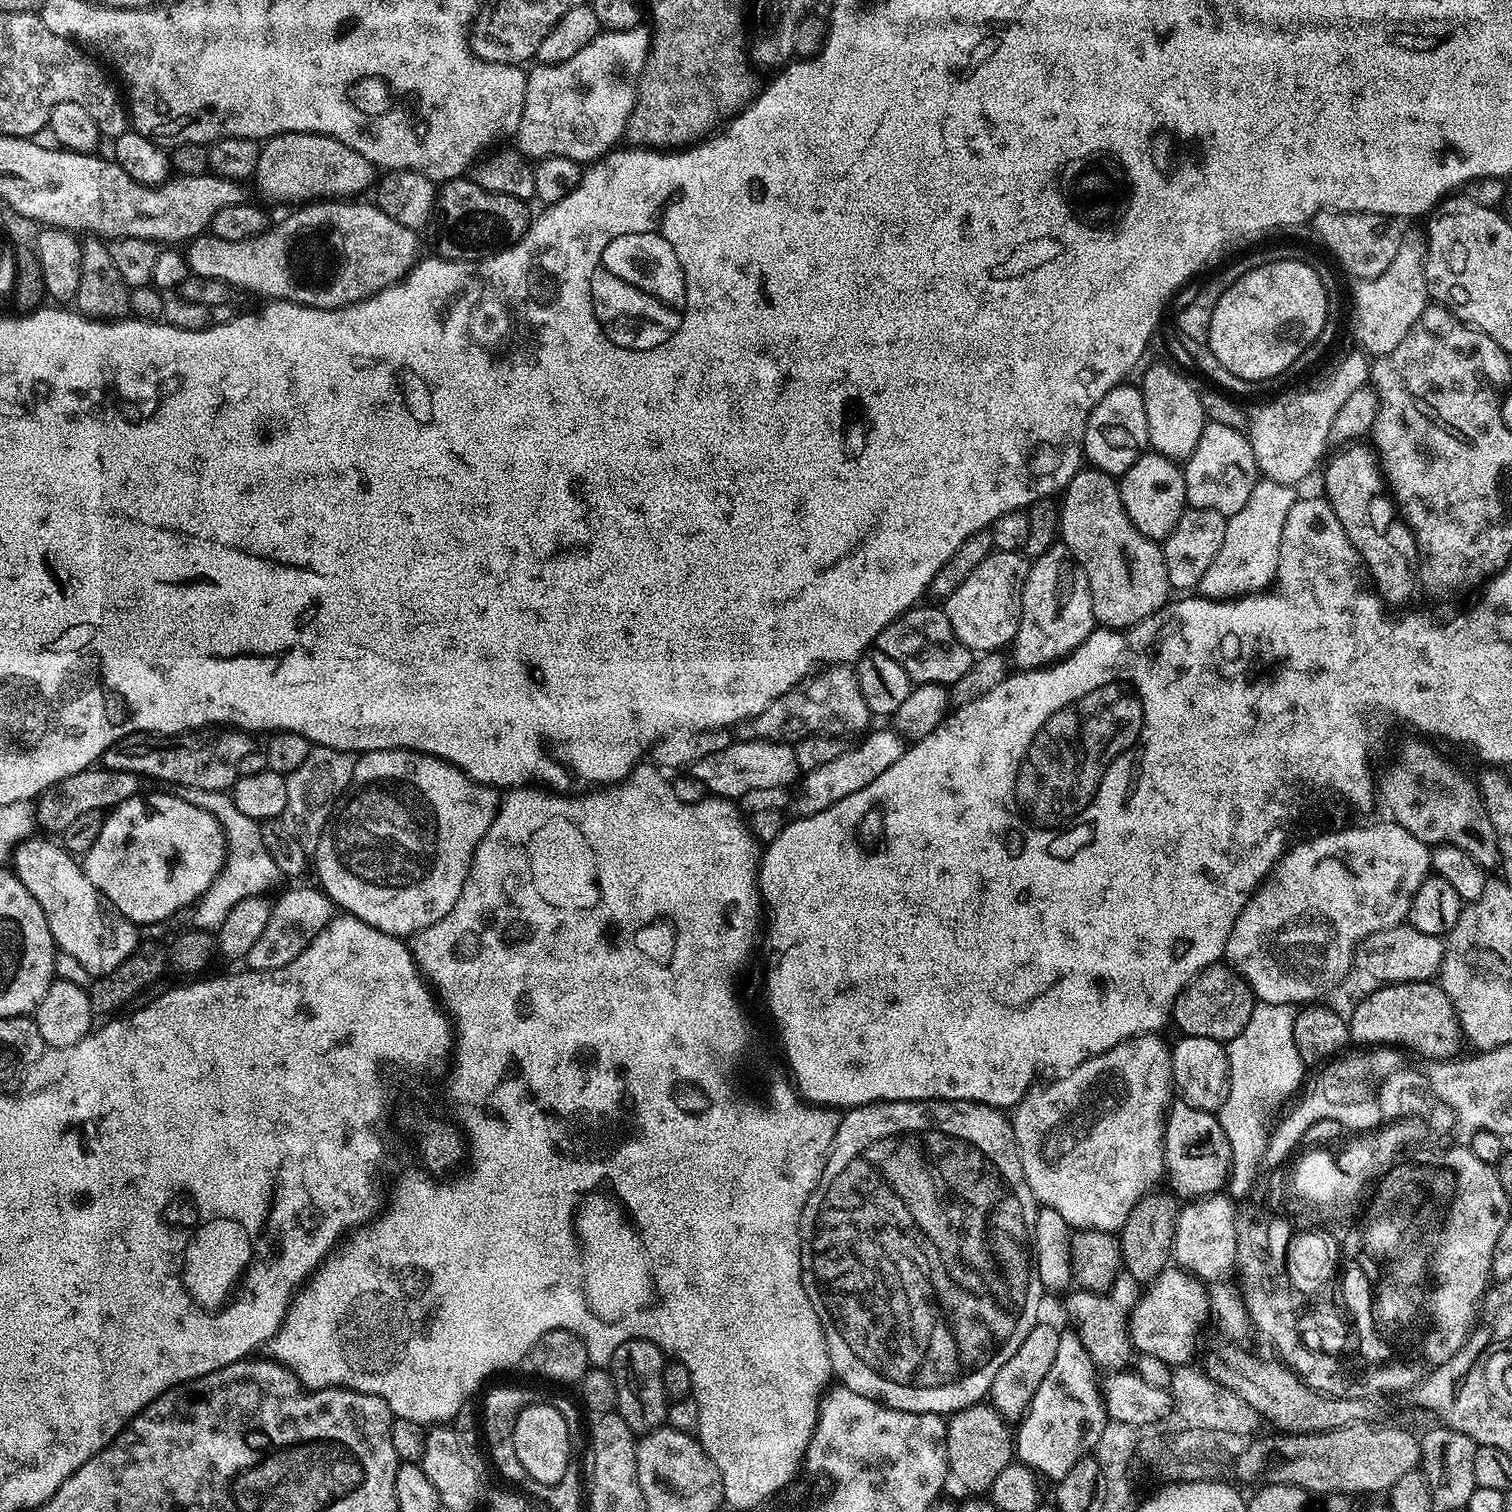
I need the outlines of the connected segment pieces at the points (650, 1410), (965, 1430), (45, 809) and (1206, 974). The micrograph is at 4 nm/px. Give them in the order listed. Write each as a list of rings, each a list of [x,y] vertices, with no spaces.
[[[624,1338],[612,1348],[610,1357],[610,1371],[616,1387],[615,1411],[634,1434],[653,1432],[661,1427],[667,1421],[670,1403],[662,1386],[662,1370],[666,1363],[663,1350],[647,1338]]]
[[[981,1402],[964,1408],[961,1412],[951,1413],[947,1421],[948,1437],[944,1444],[948,1448],[948,1471],[953,1481],[957,1480],[964,1488],[969,1488],[969,1493],[984,1494],[991,1489],[994,1478],[1006,1470],[1006,1466],[1014,1460],[1014,1436],[1003,1416],[998,1415],[991,1403]]]
[[[93,766],[78,774],[70,774],[70,778],[62,778],[62,782],[40,793],[34,804],[37,823],[48,831],[45,833],[63,834],[67,832],[70,822],[86,814],[86,810],[104,812],[134,798],[141,791],[140,784],[141,777],[135,776],[133,772],[115,772],[103,766]]]
[[[1217,962],[1209,968],[1203,968],[1199,976],[1184,989],[1174,1002],[1170,1020],[1181,1028],[1179,1031],[1183,1035],[1192,1036],[1198,1042],[1227,1042],[1238,1038],[1238,1034],[1246,1030],[1246,1022],[1250,1022],[1250,1014],[1257,1002],[1251,986],[1240,977],[1240,973],[1227,963]]]

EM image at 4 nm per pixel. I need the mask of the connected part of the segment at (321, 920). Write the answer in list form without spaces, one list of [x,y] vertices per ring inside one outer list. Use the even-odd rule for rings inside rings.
[[[319,887],[292,888],[280,896],[277,904],[271,905],[271,920],[262,932],[260,940],[248,952],[246,964],[249,969],[275,968],[299,954],[302,945],[309,944],[323,928],[332,921],[334,905]]]

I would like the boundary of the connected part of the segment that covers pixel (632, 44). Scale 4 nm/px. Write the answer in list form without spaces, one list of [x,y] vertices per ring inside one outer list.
[[[644,26],[621,32],[604,30],[594,38],[594,42],[590,42],[590,46],[582,46],[582,50],[566,62],[537,63],[536,69],[527,73],[524,109],[518,130],[514,133],[514,144],[519,152],[532,162],[545,160],[548,156],[565,156],[577,160],[581,166],[588,166],[613,151],[628,131],[628,119],[636,105],[636,90],[640,87],[640,74],[648,56],[649,39],[649,29],[644,29]]]

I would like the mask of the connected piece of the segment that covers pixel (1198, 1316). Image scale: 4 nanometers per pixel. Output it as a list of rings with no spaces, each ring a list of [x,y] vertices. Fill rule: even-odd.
[[[1169,1266],[1158,1274],[1151,1284],[1147,1285],[1146,1291],[1140,1300],[1132,1308],[1127,1317],[1128,1332],[1132,1339],[1133,1349],[1139,1355],[1154,1354],[1154,1358],[1162,1358],[1162,1362],[1173,1366],[1184,1366],[1196,1352],[1196,1339],[1204,1328],[1204,1323],[1210,1320],[1210,1292],[1203,1279],[1185,1272],[1179,1266]]]

